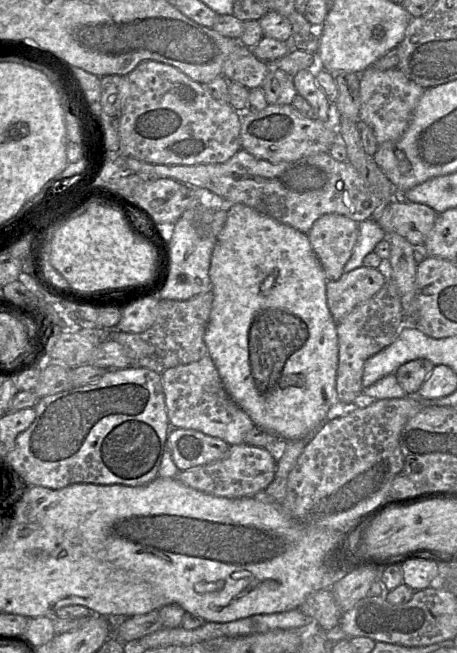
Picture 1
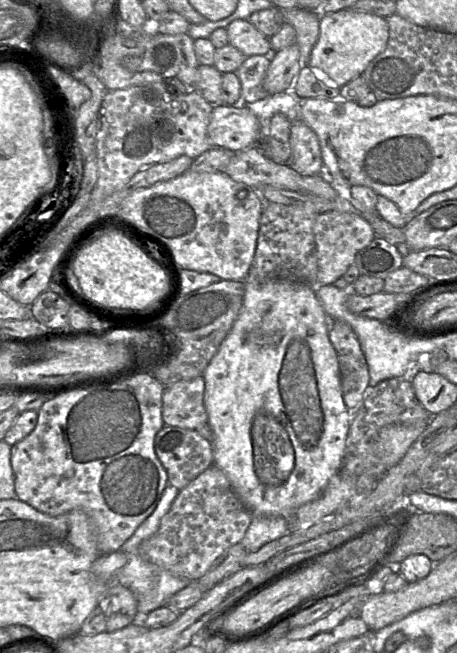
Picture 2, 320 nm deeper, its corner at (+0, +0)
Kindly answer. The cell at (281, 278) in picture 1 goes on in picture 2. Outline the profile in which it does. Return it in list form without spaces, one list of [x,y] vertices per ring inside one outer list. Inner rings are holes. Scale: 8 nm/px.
[[[245,280],[241,310],[203,372],[207,423],[213,430],[213,465],[225,473],[254,516],[282,516],[287,520],[298,507],[317,498],[342,466],[351,411],[344,403],[327,316],[312,285],[288,280],[253,285]]]

